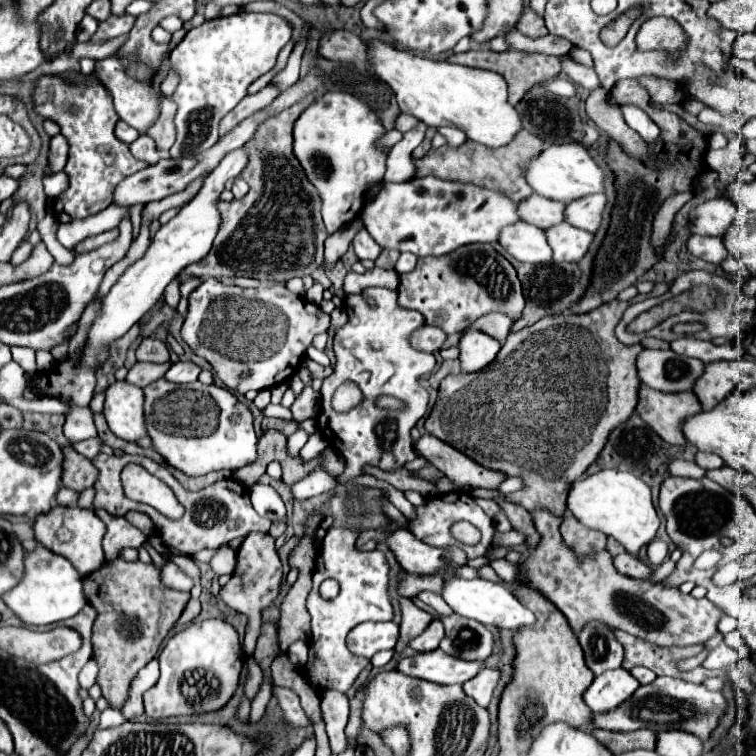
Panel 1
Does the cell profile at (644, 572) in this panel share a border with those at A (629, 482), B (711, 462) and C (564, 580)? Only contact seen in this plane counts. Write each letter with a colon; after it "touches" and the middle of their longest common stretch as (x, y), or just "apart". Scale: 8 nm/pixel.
A: touches (631, 554)
B: apart
C: touches (624, 575)

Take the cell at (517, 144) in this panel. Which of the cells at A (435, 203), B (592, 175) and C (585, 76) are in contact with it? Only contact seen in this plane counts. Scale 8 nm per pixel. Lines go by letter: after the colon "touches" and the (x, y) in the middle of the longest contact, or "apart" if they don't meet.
A: touches (469, 183)
B: touches (525, 169)
C: apart

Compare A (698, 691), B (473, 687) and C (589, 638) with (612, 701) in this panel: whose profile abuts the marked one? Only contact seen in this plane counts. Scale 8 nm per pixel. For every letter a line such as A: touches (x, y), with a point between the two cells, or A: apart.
A: touches (618, 705)
B: apart
C: touches (609, 670)

